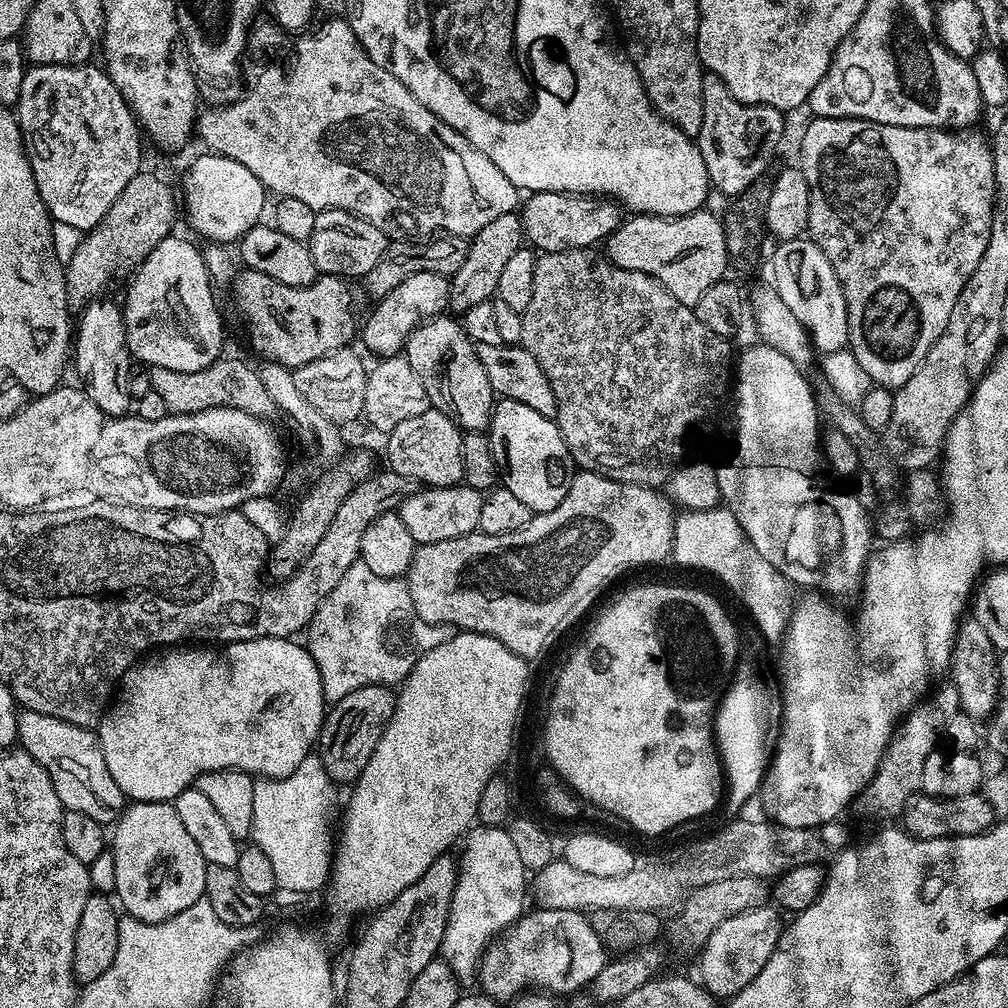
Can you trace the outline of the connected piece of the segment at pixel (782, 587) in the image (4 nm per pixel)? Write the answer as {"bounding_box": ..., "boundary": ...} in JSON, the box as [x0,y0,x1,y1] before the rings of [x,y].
{"bounding_box":[670,506,794,641],"boundary":[[[727,506],[698,512],[681,511],[676,517],[670,556],[684,568],[697,568],[700,572],[717,576],[752,615],[751,623],[765,641],[779,641],[783,637],[792,617],[794,585],[777,568],[770,566],[770,562],[766,562],[758,550],[754,550],[742,526],[738,526],[738,518],[734,518]]]}

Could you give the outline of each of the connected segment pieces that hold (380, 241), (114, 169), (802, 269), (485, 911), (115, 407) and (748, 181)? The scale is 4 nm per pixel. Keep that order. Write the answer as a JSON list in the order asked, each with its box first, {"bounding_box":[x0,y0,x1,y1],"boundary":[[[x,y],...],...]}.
[{"bounding_box":[306,210,389,278],"boundary":[[[326,210],[317,212],[314,228],[306,243],[310,250],[310,258],[314,258],[317,273],[326,276],[343,276],[345,278],[363,278],[374,270],[378,258],[382,258],[382,250],[386,250],[389,238],[378,230],[378,226],[370,226],[366,218],[358,218],[346,210]]]},{"bounding_box":[14,63,142,234],"boundary":[[[91,63],[38,64],[29,67],[22,78],[22,90],[14,105],[30,170],[48,215],[55,223],[74,226],[82,234],[87,234],[98,226],[98,222],[102,222],[106,210],[118,202],[118,194],[126,190],[130,178],[142,170],[142,129],[107,71],[100,66],[92,67]]]},{"bounding_box":[770,238,848,353],"boundary":[[[810,238],[781,240],[772,252],[770,283],[778,290],[778,298],[786,302],[790,314],[802,322],[808,339],[817,353],[842,352],[848,348],[848,311],[838,274],[830,266],[830,258]]]},{"bounding_box":[439,827,526,986],"boundary":[[[473,827],[463,837],[463,844],[464,853],[458,856],[456,885],[439,955],[452,967],[457,981],[467,986],[471,980],[473,983],[490,942],[495,941],[500,933],[524,915],[526,869],[522,866],[507,827]]]},{"bounding_box":[74,298,134,416],"boundary":[[[97,298],[84,305],[74,328],[74,368],[79,387],[102,410],[111,416],[127,416],[134,401],[130,394],[128,375],[134,366],[126,342],[124,310],[109,298]]]},{"bounding_box":[695,74,785,198],"boundary":[[[708,74],[702,82],[702,130],[695,137],[695,142],[700,148],[702,162],[706,162],[706,174],[708,183],[715,191],[720,192],[725,198],[731,198],[742,194],[756,180],[765,175],[768,163],[776,152],[776,143],[784,136],[785,113],[777,108],[771,108],[765,104],[743,104],[726,90],[722,78]]]}]

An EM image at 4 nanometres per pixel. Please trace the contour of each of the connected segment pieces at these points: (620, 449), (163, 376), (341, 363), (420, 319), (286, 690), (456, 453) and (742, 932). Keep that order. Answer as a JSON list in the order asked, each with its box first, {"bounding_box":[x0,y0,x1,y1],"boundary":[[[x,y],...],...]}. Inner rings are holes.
[{"bounding_box":[520,248,734,486],"boundary":[[[571,248],[565,252],[542,252],[537,255],[534,262],[534,295],[530,297],[530,306],[526,306],[526,310],[522,314],[522,338],[520,344],[530,354],[534,354],[534,359],[538,361],[538,366],[542,366],[542,374],[546,374],[546,378],[550,378],[550,390],[554,390],[554,398],[556,399],[556,414],[555,422],[560,428],[562,438],[566,442],[566,446],[572,455],[573,465],[577,469],[585,472],[597,472],[603,476],[609,476],[612,480],[618,482],[626,482],[627,484],[646,484],[649,486],[664,486],[667,485],[668,480],[672,477],[677,468],[681,467],[689,459],[688,456],[700,444],[700,439],[708,432],[708,427],[712,424],[712,419],[716,416],[716,407],[720,404],[720,399],[724,396],[724,391],[729,391],[730,388],[730,365],[734,360],[734,352],[728,349],[729,341],[723,336],[714,334],[714,330],[709,330],[707,326],[702,326],[702,322],[698,322],[695,311],[689,305],[678,302],[678,298],[674,298],[674,294],[670,294],[662,287],[653,276],[642,274],[638,270],[622,270],[618,265],[609,262],[607,259],[601,258],[596,260],[595,251],[587,248]]]},{"bounding_box":[148,356,273,418],"boundary":[[[227,356],[206,366],[206,370],[179,372],[152,368],[148,373],[152,390],[166,401],[168,411],[172,414],[190,414],[207,408],[233,408],[261,418],[273,415],[270,394],[266,394],[266,386],[262,386],[259,371],[255,367],[251,368],[244,360],[235,360],[234,357]]]},{"bounding_box":[292,346,368,426],"boundary":[[[345,346],[314,362],[306,362],[306,366],[295,369],[292,374],[294,386],[298,386],[298,394],[302,394],[302,398],[306,398],[306,402],[310,402],[310,406],[318,410],[318,414],[330,418],[330,422],[338,426],[352,424],[364,415],[368,368],[363,358],[350,349],[351,347]]]},{"bounding_box":[362,272,450,357],"boundary":[[[423,272],[406,278],[406,282],[394,286],[390,294],[386,294],[381,300],[375,301],[372,313],[368,321],[363,321],[362,336],[364,332],[364,344],[373,352],[373,357],[398,356],[403,353],[404,344],[408,341],[408,335],[426,320],[433,319],[448,308],[448,295],[450,286],[449,277],[437,272]]]},{"bounding_box":[98,636,326,802],"boundary":[[[263,636],[257,640],[233,640],[223,646],[172,646],[159,654],[149,655],[139,666],[125,672],[118,685],[118,699],[105,711],[98,725],[106,770],[110,770],[110,778],[118,782],[118,790],[122,790],[124,797],[132,802],[172,802],[178,794],[182,794],[184,788],[193,787],[199,776],[210,770],[238,768],[256,778],[282,778],[286,774],[294,774],[302,758],[309,756],[317,747],[320,728],[324,725],[326,715],[326,701],[318,666],[307,647],[303,643],[295,644],[296,642],[292,638]]]},{"bounding_box":[387,410,464,488],"boundary":[[[429,410],[418,414],[414,418],[406,418],[406,422],[394,426],[392,432],[387,433],[388,440],[388,464],[393,472],[402,474],[402,478],[412,480],[417,486],[430,488],[453,488],[455,484],[464,479],[462,474],[462,430],[452,420],[451,416],[435,410]]]},{"bounding_box":[698,906,782,998],"boundary":[[[772,906],[751,908],[742,914],[734,914],[734,918],[726,918],[726,922],[722,922],[718,930],[710,934],[710,938],[698,953],[698,980],[710,995],[717,998],[736,996],[738,990],[758,978],[762,966],[770,962],[770,954],[774,954],[780,941],[782,923],[780,924],[779,915],[781,916],[781,913]]]}]

